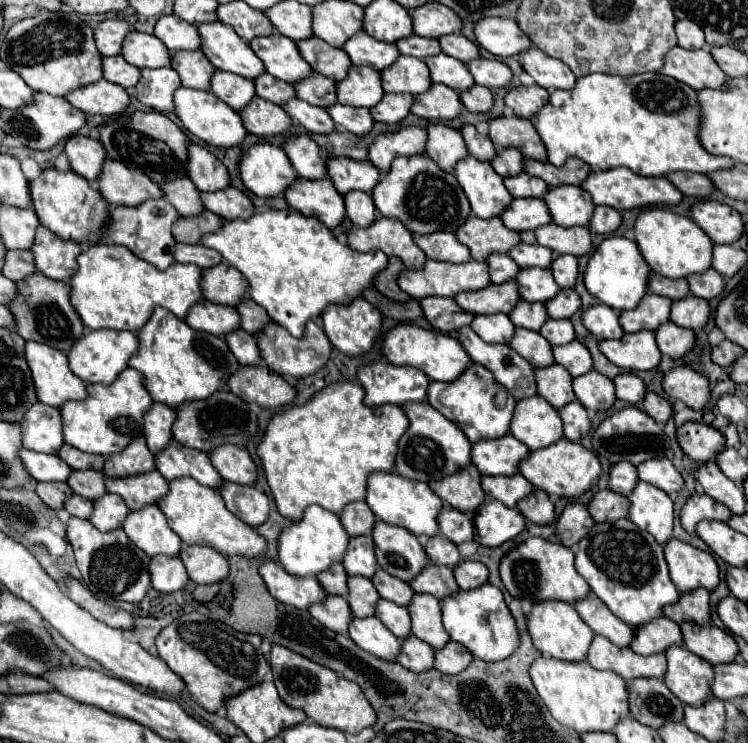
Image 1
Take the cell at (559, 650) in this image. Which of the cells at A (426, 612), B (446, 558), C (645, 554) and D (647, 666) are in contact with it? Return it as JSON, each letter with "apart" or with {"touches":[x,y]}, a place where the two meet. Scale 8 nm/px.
{"A":"apart","B":"apart","C":"apart","D":{"touches":[589,647]}}

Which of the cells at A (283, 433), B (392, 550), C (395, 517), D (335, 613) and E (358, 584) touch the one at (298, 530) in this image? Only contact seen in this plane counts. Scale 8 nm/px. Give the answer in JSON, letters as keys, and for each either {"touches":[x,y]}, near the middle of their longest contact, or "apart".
{"A":{"touches":[318,505]},"B":"apart","C":"apart","D":"apart","E":"apart"}

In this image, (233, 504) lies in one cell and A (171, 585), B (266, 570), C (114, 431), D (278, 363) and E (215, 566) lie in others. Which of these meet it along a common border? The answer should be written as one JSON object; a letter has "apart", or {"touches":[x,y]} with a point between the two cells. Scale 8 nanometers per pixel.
{"A":"apart","B":"apart","C":"apart","D":"apart","E":"apart"}

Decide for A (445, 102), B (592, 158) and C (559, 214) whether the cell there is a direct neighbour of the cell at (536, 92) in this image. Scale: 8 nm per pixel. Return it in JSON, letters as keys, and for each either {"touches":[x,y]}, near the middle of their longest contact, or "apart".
{"A":"apart","B":{"touches":[542,106]},"C":"apart"}

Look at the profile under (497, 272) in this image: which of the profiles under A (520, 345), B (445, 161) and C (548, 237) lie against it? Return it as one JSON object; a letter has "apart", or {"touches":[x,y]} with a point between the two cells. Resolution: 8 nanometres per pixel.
{"A":"apart","B":"apart","C":"apart"}

